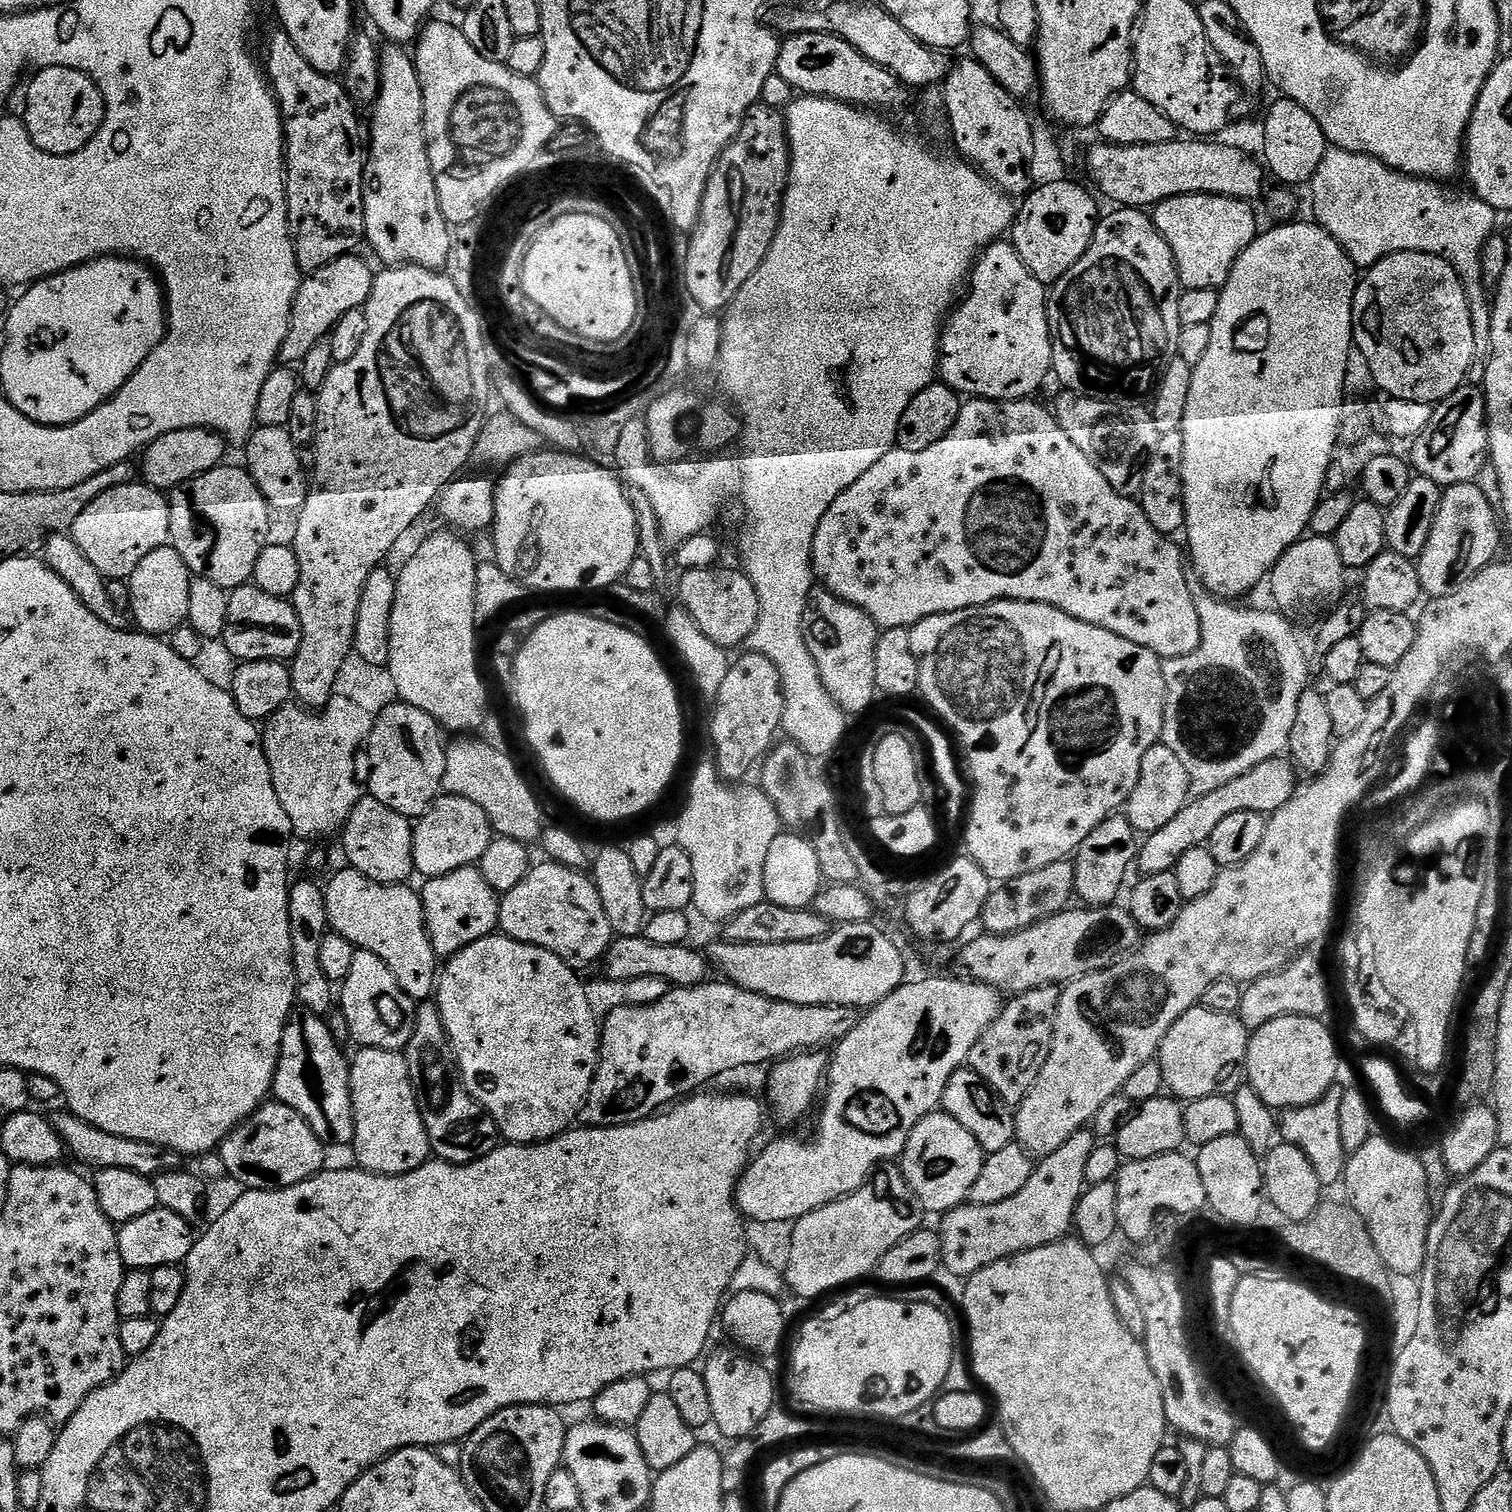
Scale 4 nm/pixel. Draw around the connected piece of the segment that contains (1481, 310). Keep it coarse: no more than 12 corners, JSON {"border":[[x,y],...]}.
{"border":[[1329,147],[1315,223],[1356,263],[1434,254],[1474,322],[1467,383],[1492,351],[1484,248],[1498,213],[1474,194]]}

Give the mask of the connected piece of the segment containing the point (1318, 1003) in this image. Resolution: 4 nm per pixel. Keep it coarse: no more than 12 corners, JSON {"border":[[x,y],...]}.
{"border":[[1301,954],[1244,988],[1250,1030],[1283,1016],[1323,1017],[1324,968]]}

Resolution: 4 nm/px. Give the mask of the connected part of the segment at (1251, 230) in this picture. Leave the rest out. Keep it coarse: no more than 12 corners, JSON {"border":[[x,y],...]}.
{"border":[[1175,196],[1152,221],[1185,289],[1224,287],[1258,235],[1233,196]]}

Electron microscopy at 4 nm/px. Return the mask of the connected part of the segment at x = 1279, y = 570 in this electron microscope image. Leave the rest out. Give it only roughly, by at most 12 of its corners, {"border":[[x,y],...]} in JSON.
{"border":[[1305,535],[1266,577],[1281,613],[1312,616],[1346,591],[1331,536]]}

